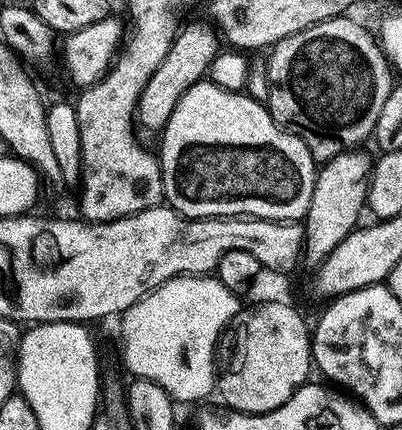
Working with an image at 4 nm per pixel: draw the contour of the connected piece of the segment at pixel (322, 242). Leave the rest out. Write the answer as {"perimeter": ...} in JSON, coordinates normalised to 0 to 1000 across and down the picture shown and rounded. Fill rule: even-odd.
{"perimeter":[[[905,349],[863,353],[794,393],[781,460],[761,505],[766,563],[756,605],[764,612],[779,619],[808,614],[821,591],[831,591],[831,581],[841,581],[841,572],[851,572],[851,563],[861,563],[866,547],[898,519],[896,500],[908,500],[915,479],[915,421],[925,416],[930,388],[928,365],[910,356]]]}

